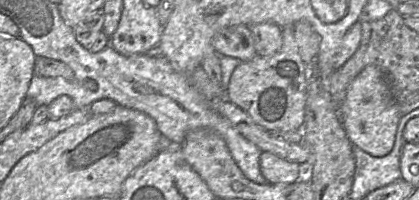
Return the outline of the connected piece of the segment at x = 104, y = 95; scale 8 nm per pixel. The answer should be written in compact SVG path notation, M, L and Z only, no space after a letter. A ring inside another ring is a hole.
M73 28L71 46L74 52L67 46L64 50L69 55L61 56L56 60L64 60L64 63L73 70L72 79L33 75L26 97L33 99L37 106L48 106L53 100L63 95L71 98L75 107L79 109L89 109L93 102L109 99L117 105L149 115L155 120L162 135L179 145L182 144L188 132L195 129L207 129L225 140L233 159L248 179L258 184L269 183L260 170L259 158L262 151L246 139L227 118L211 107L210 102L214 97L226 97L226 95L222 86L214 83L202 66L197 66L192 71L181 71L163 55L123 55L111 45L100 52L92 53L78 43ZM87 79L97 83L96 90L85 87Z

